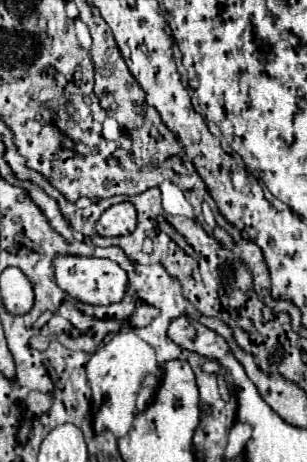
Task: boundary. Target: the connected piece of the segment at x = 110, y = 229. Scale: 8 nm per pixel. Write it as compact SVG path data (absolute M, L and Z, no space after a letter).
M130 202L110 206L96 222L96 234L100 236L124 236L136 228L136 210Z

